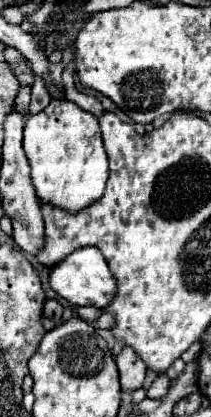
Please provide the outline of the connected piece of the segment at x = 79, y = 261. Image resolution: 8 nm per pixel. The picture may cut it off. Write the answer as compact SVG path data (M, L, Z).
M82 246L70 252L64 260L50 268L50 286L72 306L96 306L104 308L116 292L116 282L108 270L104 256L94 246Z

